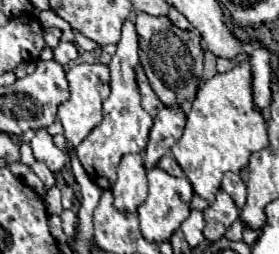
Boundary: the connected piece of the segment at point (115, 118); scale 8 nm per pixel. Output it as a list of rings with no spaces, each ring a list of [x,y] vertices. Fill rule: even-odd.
[[[130,20],[122,26],[122,38],[118,42],[118,50],[112,56],[110,66],[110,96],[104,100],[102,108],[102,122],[86,136],[86,140],[78,146],[78,160],[92,178],[94,184],[100,188],[112,188],[116,182],[116,170],[120,158],[130,152],[144,152],[148,134],[152,128],[152,116],[140,106],[140,92],[136,86],[136,66],[140,64],[138,58],[138,34]]]

